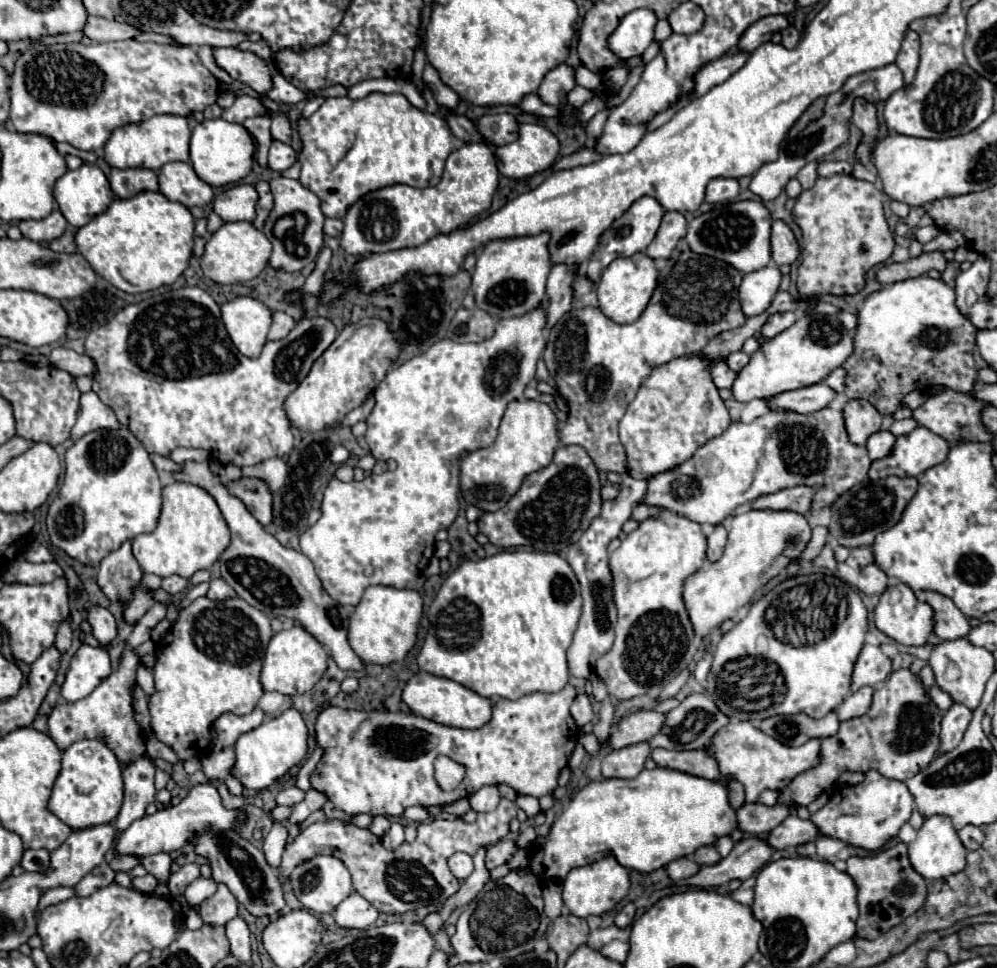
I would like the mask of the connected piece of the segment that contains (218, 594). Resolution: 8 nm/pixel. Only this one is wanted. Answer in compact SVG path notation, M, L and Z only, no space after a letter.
M211 579L207 597L209 597L209 599L219 599L219 601L223 601L223 599L237 597L237 593L233 593L233 589L231 589L223 579Z

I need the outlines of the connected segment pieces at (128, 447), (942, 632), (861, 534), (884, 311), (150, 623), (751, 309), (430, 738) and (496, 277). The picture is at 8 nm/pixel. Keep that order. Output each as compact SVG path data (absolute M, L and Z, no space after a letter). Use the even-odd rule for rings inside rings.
M127 429L93 431L77 439L65 453L65 479L59 501L49 505L47 531L55 547L83 565L99 565L123 541L157 527L161 513L161 483L141 441Z
M919 591L917 593L919 601L925 601L933 607L935 611L935 635L941 637L943 641L947 639L959 639L967 637L969 633L969 619L955 607L955 603L935 591Z
M885 477L879 481L863 481L855 485L853 489L845 491L833 505L831 505L831 523L829 523L829 535L843 547L863 547L873 545L875 535L891 529L899 519L907 503L917 491L917 479L913 477Z
M927 275L905 279L899 283L883 285L879 291L871 293L861 305L859 325L855 333L855 351L845 361L845 395L847 399L865 399L879 413L893 415L901 399L915 389L931 389L935 385L945 385L953 391L967 393L977 383L977 367L973 361L973 347L977 329L955 305L955 291L943 279L931 279Z
M155 603L149 613L145 613L145 617L135 625L129 641L127 641L127 649L123 653L121 665L115 673L111 673L89 697L69 703L69 701L59 701L55 705L55 709L49 715L49 735L51 739L57 743L57 747L61 751L65 751L71 743L81 741L81 739L101 739L109 745L109 749L117 755L117 759L121 763L127 763L131 759L143 757L145 755L145 735L141 731L141 727L137 725L137 721L133 719L133 707L131 707L131 683L135 683L135 667L139 663L139 657L133 653L133 647L145 643L151 635L151 629L165 619L165 605L163 603Z
M767 265L759 271L747 273L739 287L739 301L745 317L755 317L767 311L775 293L779 291L781 271L777 265Z
M565 685L559 693L531 693L523 695L517 701L511 699L499 699L493 705L493 719L483 725L481 729L455 729L445 727L435 721L429 721L419 715L407 715L407 713L379 713L373 711L373 725L371 725L371 737L365 741L365 729L359 729L359 725L369 717L365 711L345 711L339 707L327 707L319 713L315 721L317 731L317 745L325 749L323 759L319 761L315 773L311 775L313 789L325 793L329 801L335 803L337 809L345 811L347 815L395 815L401 817L403 809L409 805L447 805L457 799L469 797L483 785L499 785L505 783L513 787L519 795L533 795L543 797L547 791L555 791L559 771L567 765L573 747L577 745L577 725L569 713L569 707L575 699L575 689L571 685ZM357 731L357 741L365 741L359 749L359 757L353 759L349 753L349 741L353 739L353 733ZM437 755L447 755L457 763L463 763L467 767L467 775L461 781L461 785L453 791L443 791L435 777L433 777L433 761Z
M547 233L535 237L489 241L479 251L477 265L473 271L471 291L475 295L475 305L487 311L493 319L521 317L537 309L545 299L545 283L551 271L547 243L549 243Z

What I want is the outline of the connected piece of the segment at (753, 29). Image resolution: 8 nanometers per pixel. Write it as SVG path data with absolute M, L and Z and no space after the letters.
M769 15L769 17L763 17L761 21L753 23L749 29L745 29L745 33L739 37L737 51L741 51L741 53L751 53L751 51L757 49L761 43L771 41L771 35L773 35L775 31L785 29L787 25L789 25L789 23L787 23L785 15Z

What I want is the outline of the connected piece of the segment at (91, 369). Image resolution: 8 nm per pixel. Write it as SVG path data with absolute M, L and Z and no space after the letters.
M55 347L49 355L49 363L57 369L63 369L67 373L71 373L73 377L93 377L95 375L95 363L91 357L87 355L79 355L67 347Z

